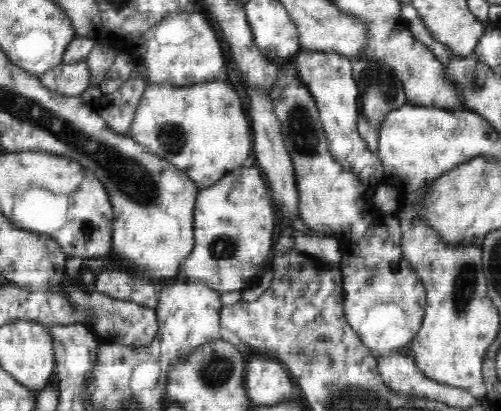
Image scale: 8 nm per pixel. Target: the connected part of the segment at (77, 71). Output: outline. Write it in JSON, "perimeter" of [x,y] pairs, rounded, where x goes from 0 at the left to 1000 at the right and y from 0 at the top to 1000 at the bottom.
{"perimeter":[[[164,146],[156,153],[120,153],[78,182],[78,192],[102,221],[132,234],[156,234],[178,214],[182,180],[174,148]]]}

